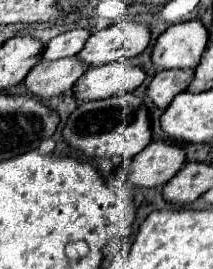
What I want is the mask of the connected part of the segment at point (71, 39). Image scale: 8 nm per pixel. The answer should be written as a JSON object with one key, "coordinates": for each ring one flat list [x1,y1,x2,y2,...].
{"coordinates":[[82,28,68,30,68,32,52,38,44,46,44,52,42,52,40,60,60,60,60,58,76,56,82,50,82,46,88,40,88,36,90,36,90,32,88,30,82,30]]}

